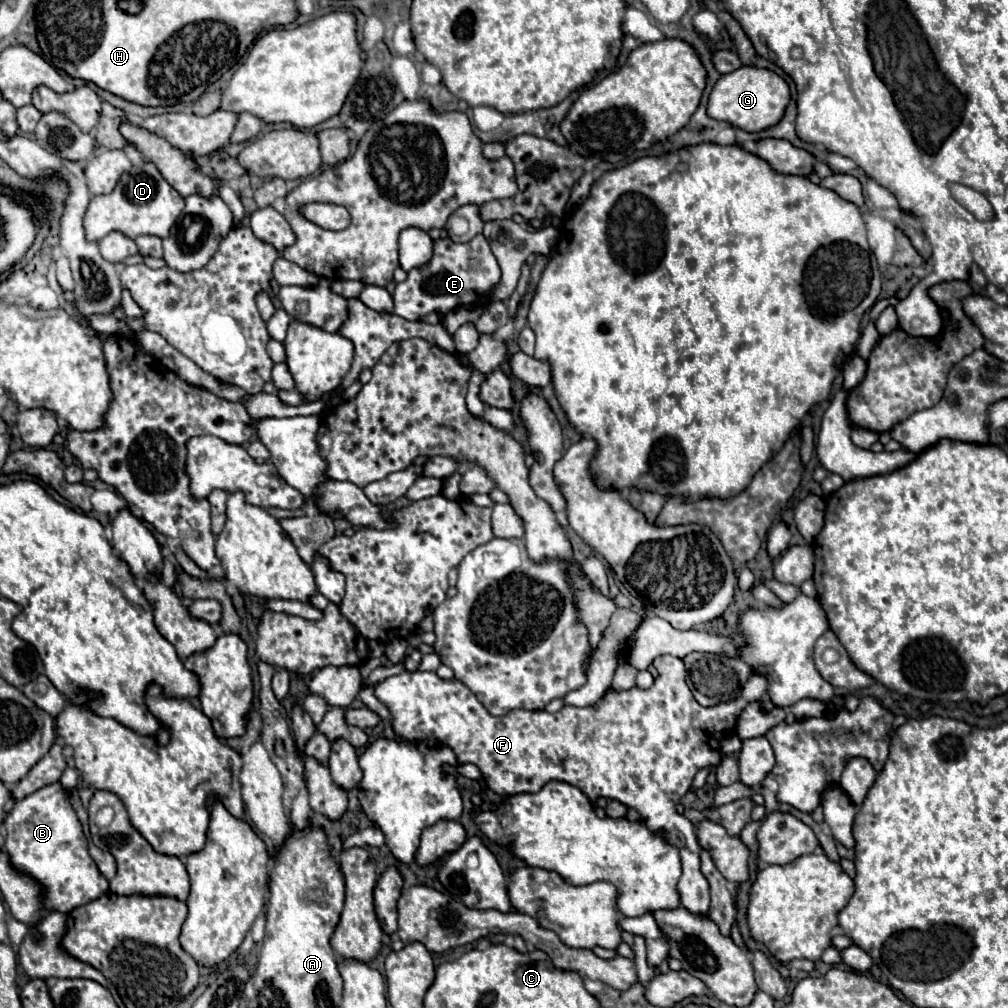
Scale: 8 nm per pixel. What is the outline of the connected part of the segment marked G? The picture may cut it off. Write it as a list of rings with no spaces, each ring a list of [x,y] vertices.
[[[740,66],[738,70],[720,76],[720,80],[714,84],[710,92],[706,110],[708,110],[708,116],[714,120],[724,120],[734,128],[740,128],[746,132],[760,132],[764,128],[778,124],[788,102],[790,102],[790,88],[784,82],[784,78],[764,68]]]

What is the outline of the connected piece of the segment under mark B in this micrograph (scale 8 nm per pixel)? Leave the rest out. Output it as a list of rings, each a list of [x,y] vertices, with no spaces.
[[[60,782],[40,788],[38,792],[18,800],[4,818],[6,854],[16,872],[30,876],[42,888],[42,908],[72,912],[108,892],[108,880],[96,868],[88,854],[88,842],[82,824]]]

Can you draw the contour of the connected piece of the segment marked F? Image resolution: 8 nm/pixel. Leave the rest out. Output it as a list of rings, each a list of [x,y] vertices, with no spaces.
[[[658,656],[656,658],[658,678],[654,686],[648,690],[630,688],[624,692],[608,690],[606,696],[590,708],[576,708],[564,706],[560,712],[548,714],[544,710],[512,710],[506,716],[492,716],[488,710],[478,702],[478,698],[458,680],[442,680],[436,672],[402,672],[390,676],[374,688],[376,698],[390,710],[392,714],[392,730],[408,742],[422,742],[426,740],[432,744],[442,744],[452,748],[458,762],[472,762],[480,768],[482,776],[488,782],[488,788],[500,796],[512,796],[522,792],[538,792],[550,780],[568,782],[578,786],[590,800],[598,796],[618,800],[628,808],[640,812],[644,824],[652,828],[652,832],[664,832],[672,844],[680,850],[682,858],[682,878],[678,880],[680,904],[696,914],[708,914],[710,908],[710,892],[708,880],[700,872],[700,846],[696,840],[696,832],[690,820],[676,812],[676,804],[688,792],[692,778],[698,770],[708,766],[718,766],[722,760],[720,740],[726,734],[736,732],[736,720],[740,712],[754,700],[766,692],[768,682],[760,674],[752,674],[748,684],[740,690],[736,700],[728,700],[724,704],[716,704],[712,708],[704,708],[692,696],[686,678],[684,678],[684,662],[674,656]]]

